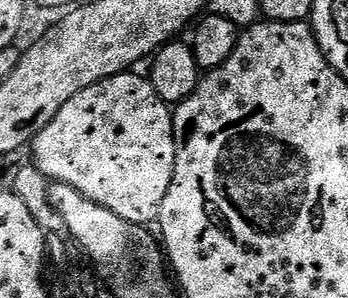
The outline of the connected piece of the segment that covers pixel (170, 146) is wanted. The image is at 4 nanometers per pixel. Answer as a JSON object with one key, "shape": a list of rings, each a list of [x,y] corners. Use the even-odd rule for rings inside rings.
{"shape":[[[136,71],[121,72],[107,78],[87,90],[79,90],[71,102],[67,102],[43,126],[43,130],[31,141],[33,158],[31,164],[49,182],[75,186],[83,198],[91,198],[99,206],[107,206],[111,214],[119,214],[132,224],[149,226],[160,217],[163,198],[171,190],[171,178],[175,174],[178,133],[173,130],[173,113],[170,105],[155,94],[155,86],[144,75],[136,76]]]}

